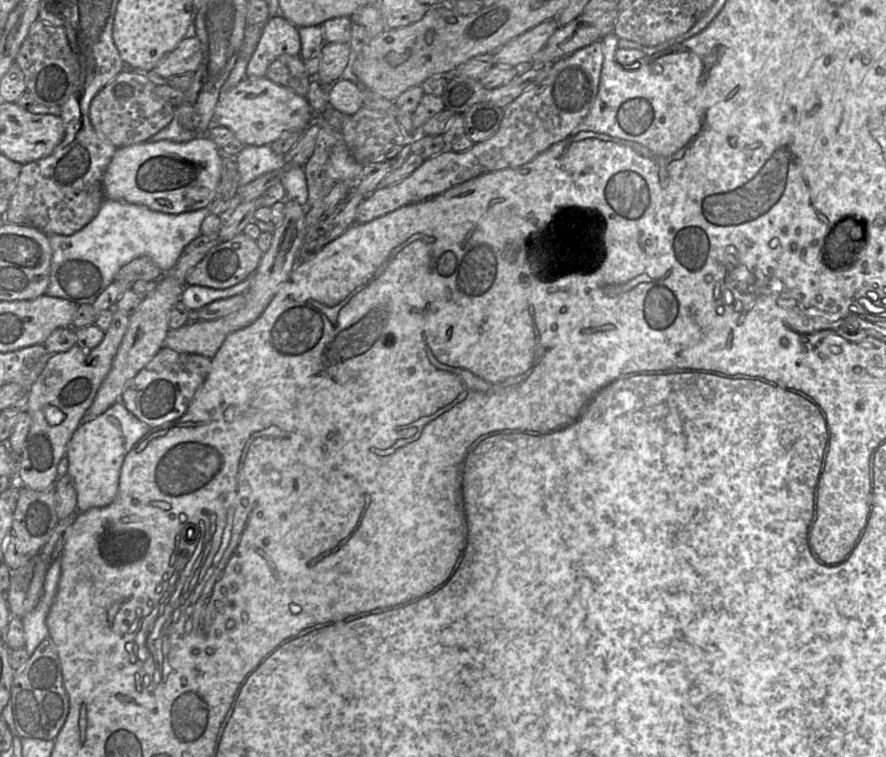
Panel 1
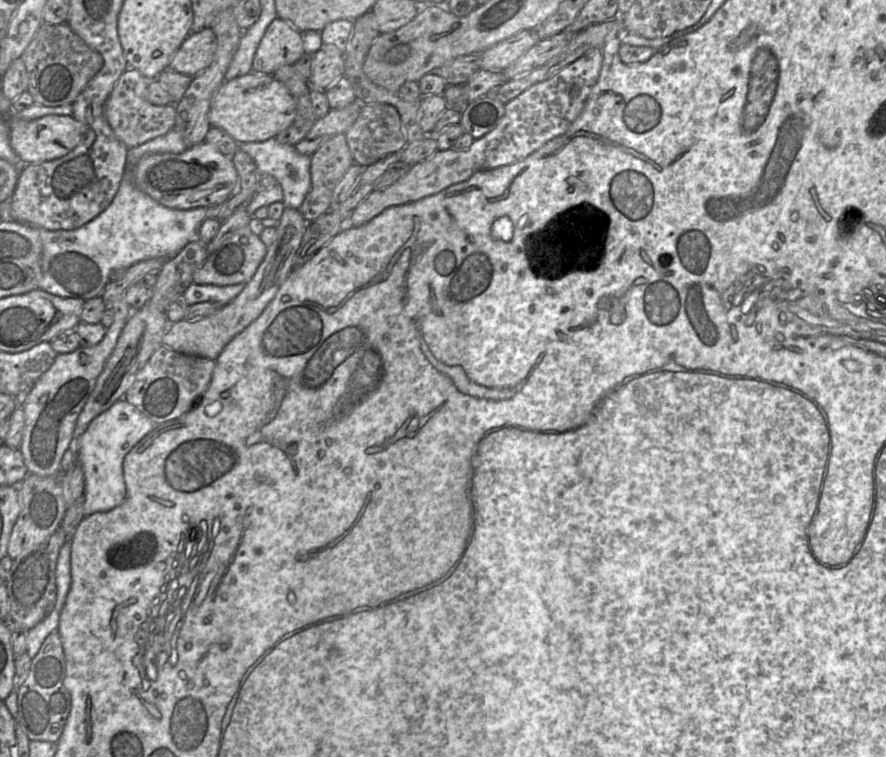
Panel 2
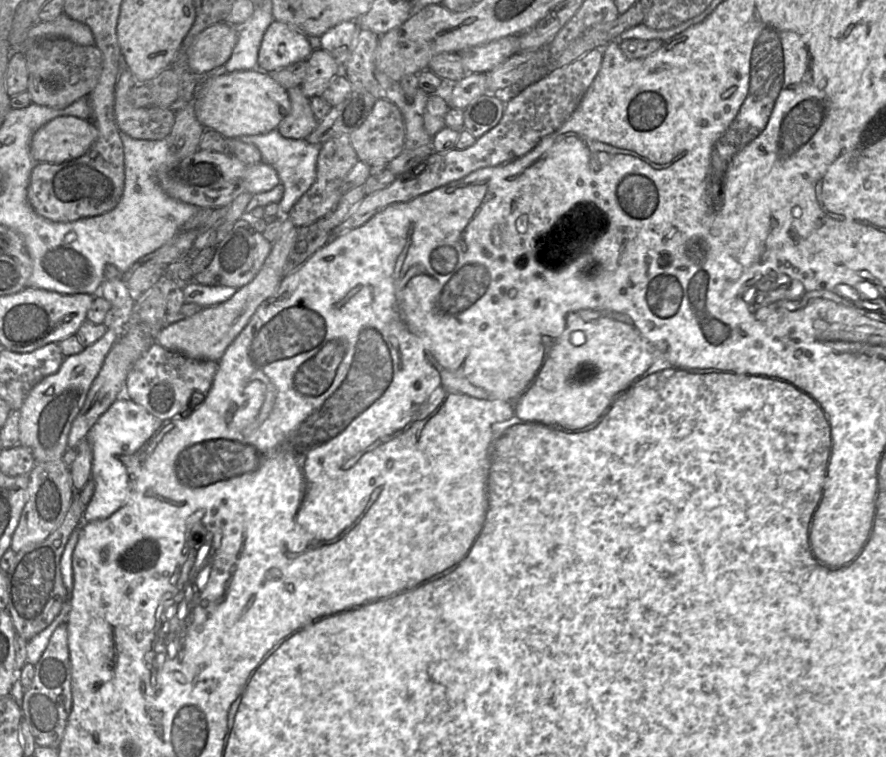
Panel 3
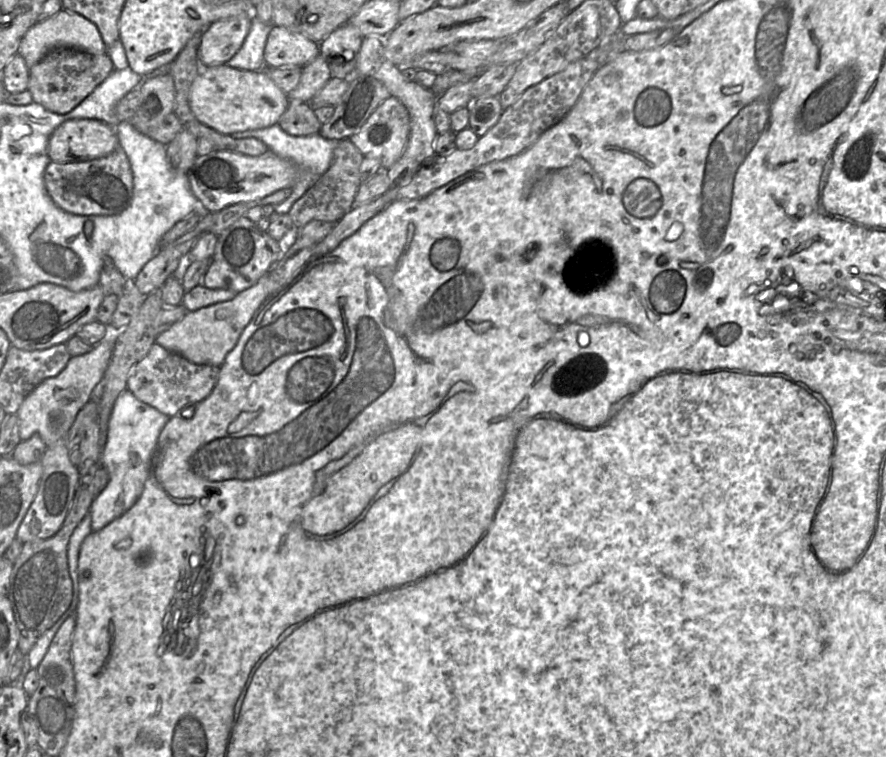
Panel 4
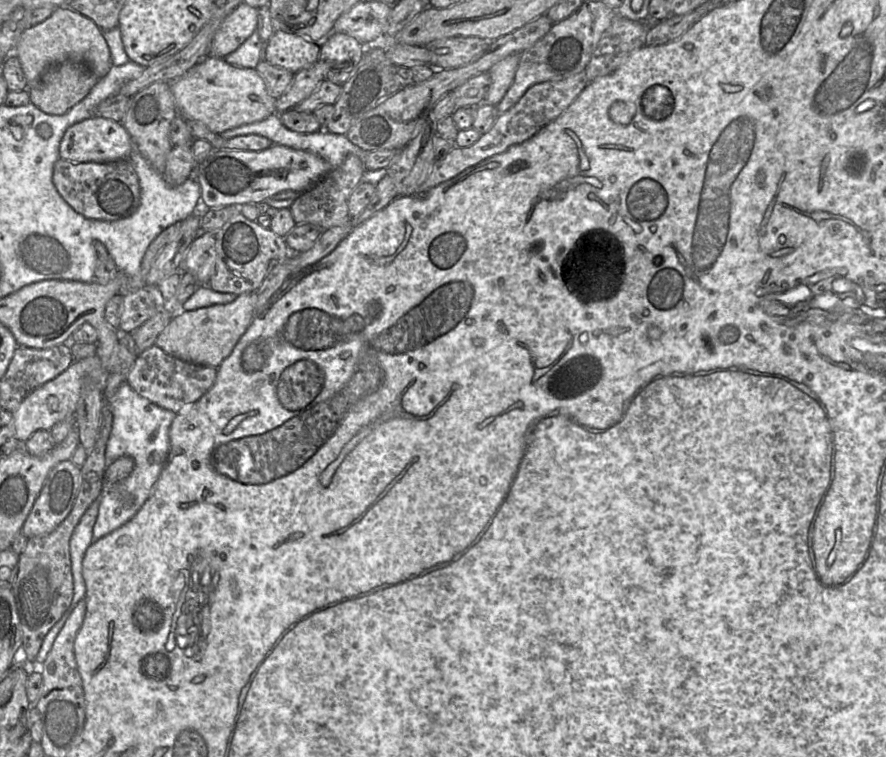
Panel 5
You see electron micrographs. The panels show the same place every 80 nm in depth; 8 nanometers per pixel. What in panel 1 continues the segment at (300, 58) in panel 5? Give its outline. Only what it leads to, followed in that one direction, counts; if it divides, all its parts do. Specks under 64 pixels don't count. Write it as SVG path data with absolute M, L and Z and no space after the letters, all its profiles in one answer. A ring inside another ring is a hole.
M281 14L269 18L265 23L257 48L246 69L246 77L264 77L270 64L279 56L298 55L301 41L298 27Z

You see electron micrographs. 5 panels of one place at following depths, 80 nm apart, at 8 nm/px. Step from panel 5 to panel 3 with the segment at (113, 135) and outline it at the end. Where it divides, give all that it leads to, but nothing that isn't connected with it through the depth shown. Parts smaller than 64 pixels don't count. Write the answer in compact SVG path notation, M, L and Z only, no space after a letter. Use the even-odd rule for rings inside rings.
M57 116L33 134L30 153L37 163L63 163L84 155L97 136L91 120Z

